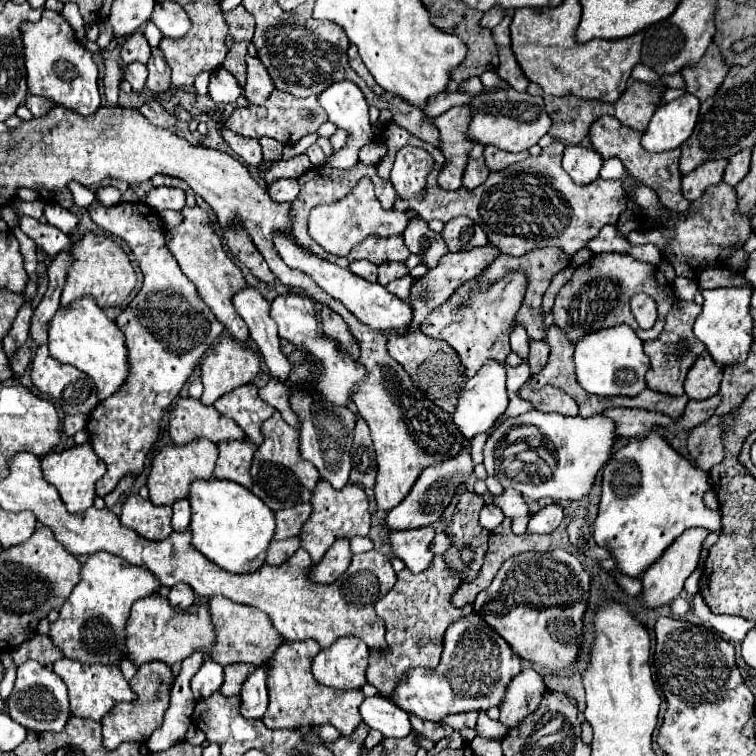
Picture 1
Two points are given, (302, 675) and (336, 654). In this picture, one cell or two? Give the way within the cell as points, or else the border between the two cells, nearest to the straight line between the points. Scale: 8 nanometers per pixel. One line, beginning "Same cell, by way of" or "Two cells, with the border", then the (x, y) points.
Two cells, with the border (321, 649), (312, 664), (314, 678), (324, 686), (340, 690), (360, 689)

